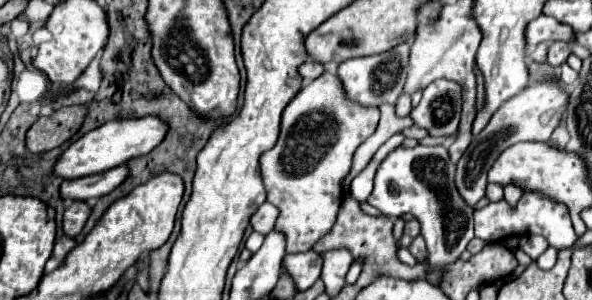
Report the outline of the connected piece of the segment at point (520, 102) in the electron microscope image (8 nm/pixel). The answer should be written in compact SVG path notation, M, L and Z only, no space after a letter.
M540 82L526 88L522 94L506 100L490 118L488 126L472 140L462 158L458 160L456 170L456 188L468 206L476 206L486 194L486 174L496 162L496 158L516 142L546 142L550 134L560 126L564 110L568 104L568 94L558 82Z

